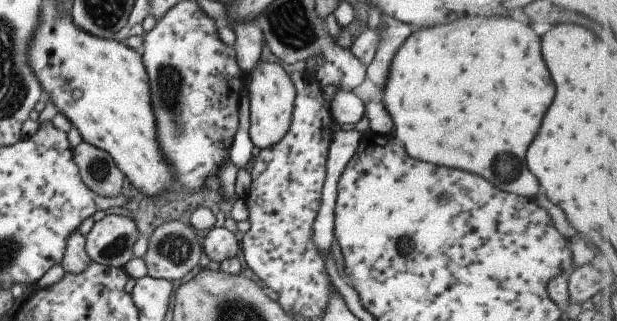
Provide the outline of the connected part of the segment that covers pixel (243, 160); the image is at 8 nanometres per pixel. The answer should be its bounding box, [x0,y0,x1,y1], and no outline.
[229,85,255,170]

